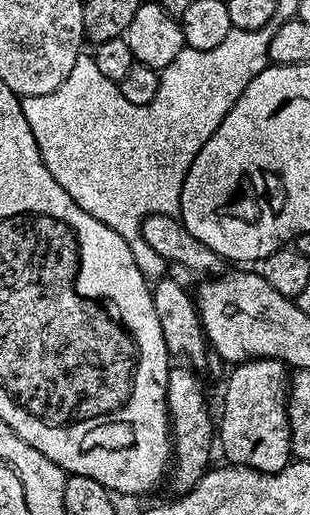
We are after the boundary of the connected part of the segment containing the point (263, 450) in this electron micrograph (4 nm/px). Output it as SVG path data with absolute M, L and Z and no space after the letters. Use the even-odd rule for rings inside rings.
M249 359L245 363L232 366L230 368L231 376L227 379L227 392L223 395L223 420L217 423L217 443L223 446L223 451L227 454L226 462L237 467L248 467L254 471L260 471L266 475L277 473L281 469L285 469L288 463L292 462L291 453L291 430L289 429L289 421L287 420L287 384L289 382L289 371L284 364L278 359Z

